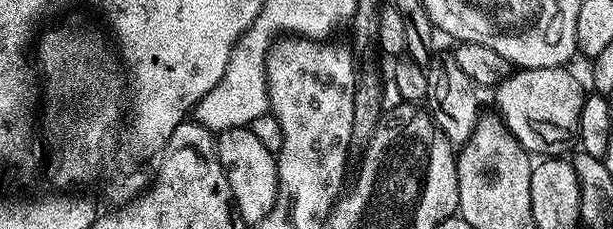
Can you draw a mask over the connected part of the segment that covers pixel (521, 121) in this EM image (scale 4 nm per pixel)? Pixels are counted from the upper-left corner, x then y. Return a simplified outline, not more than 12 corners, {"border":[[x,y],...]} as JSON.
{"border":[[560,67],[518,69],[497,114],[534,157],[575,142],[587,92]]}

